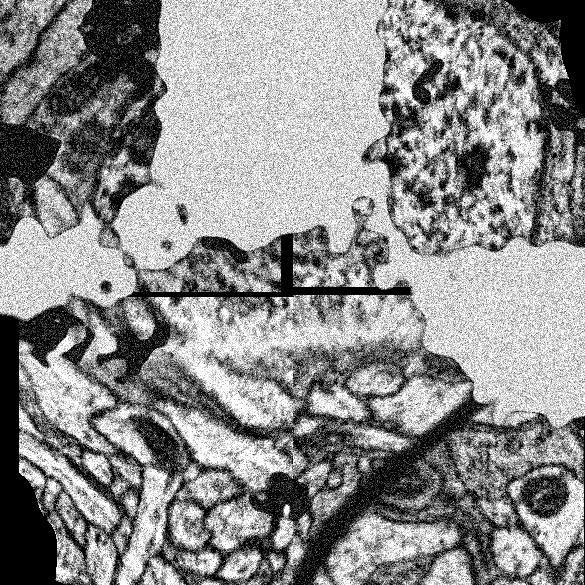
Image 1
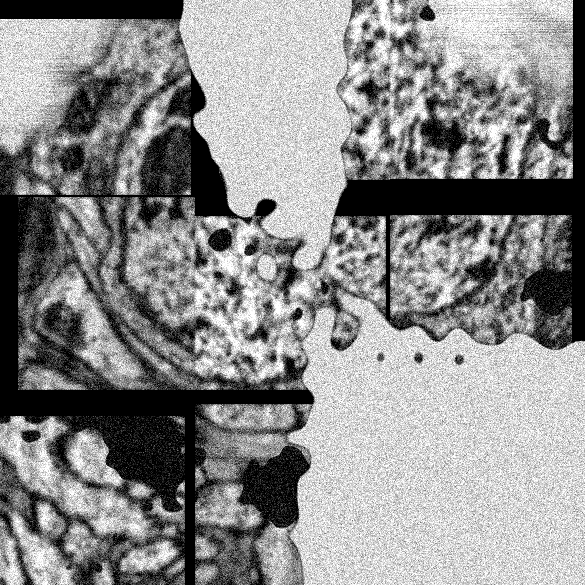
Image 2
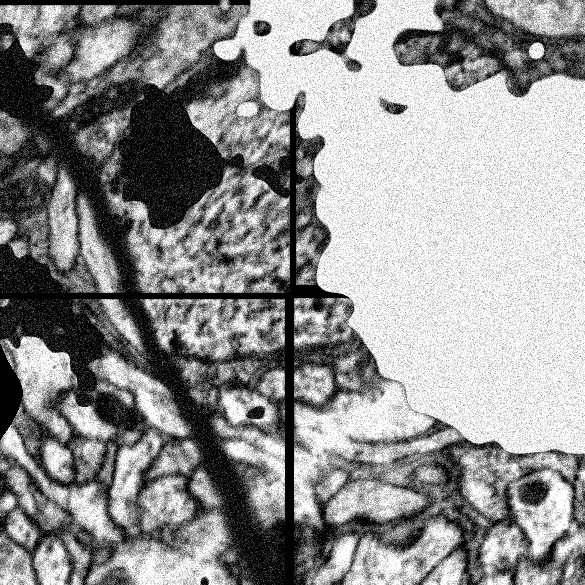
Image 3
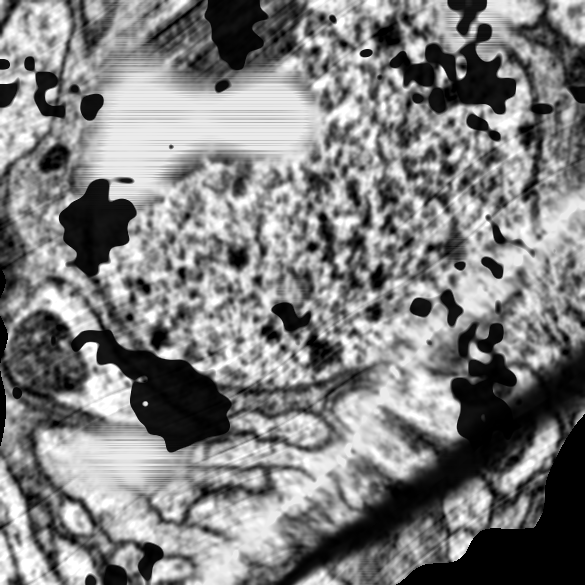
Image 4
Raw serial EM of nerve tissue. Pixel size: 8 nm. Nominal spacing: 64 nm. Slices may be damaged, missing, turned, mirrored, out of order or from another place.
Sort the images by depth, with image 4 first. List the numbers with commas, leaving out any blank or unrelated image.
4, 2, 1, 3

